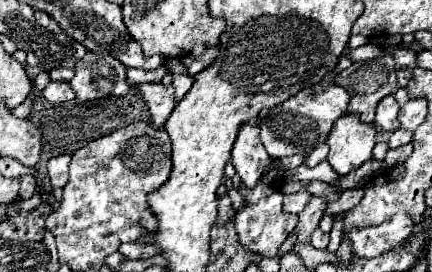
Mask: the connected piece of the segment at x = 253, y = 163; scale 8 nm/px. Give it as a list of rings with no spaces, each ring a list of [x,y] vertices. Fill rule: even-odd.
[[[252,123],[240,125],[232,147],[232,165],[236,167],[236,173],[246,183],[246,187],[254,187],[256,181],[262,177],[262,171],[272,161],[274,159],[266,153],[264,145],[260,143],[260,129]]]

